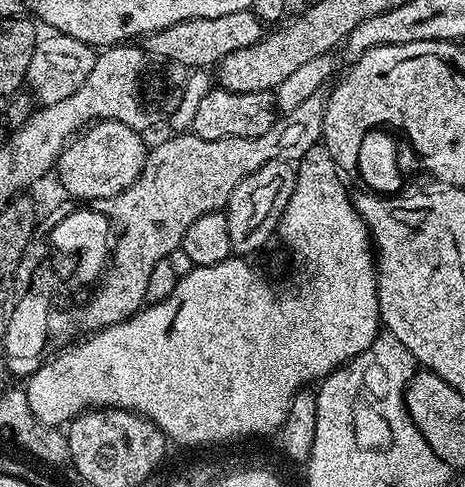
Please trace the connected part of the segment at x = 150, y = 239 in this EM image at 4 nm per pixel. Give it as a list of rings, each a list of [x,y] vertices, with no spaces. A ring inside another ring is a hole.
[[[318,91],[297,105],[297,109],[282,112],[261,137],[205,141],[190,133],[175,133],[172,139],[152,146],[137,181],[117,193],[117,197],[98,200],[98,210],[116,228],[119,226],[119,233],[117,229],[109,266],[94,288],[95,296],[73,314],[73,332],[104,331],[106,327],[124,323],[140,310],[147,303],[145,289],[153,265],[182,248],[185,233],[197,217],[223,211],[235,186],[249,177],[249,173],[261,169],[261,165],[275,159],[298,161],[316,150],[323,137],[324,106],[324,92]]]

